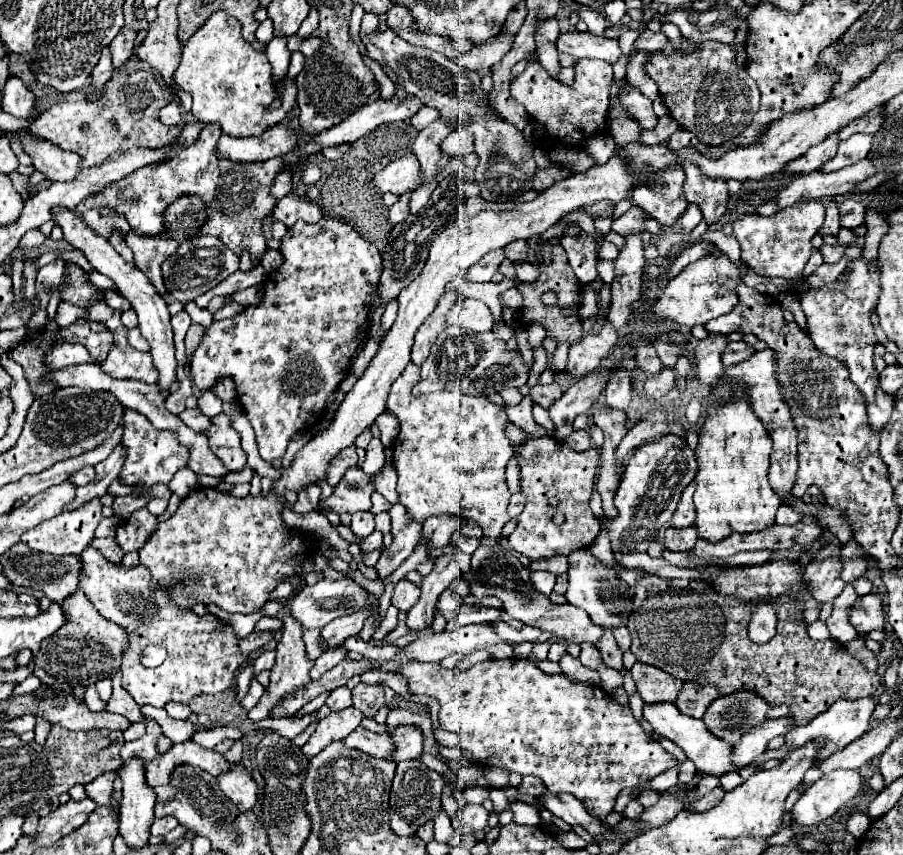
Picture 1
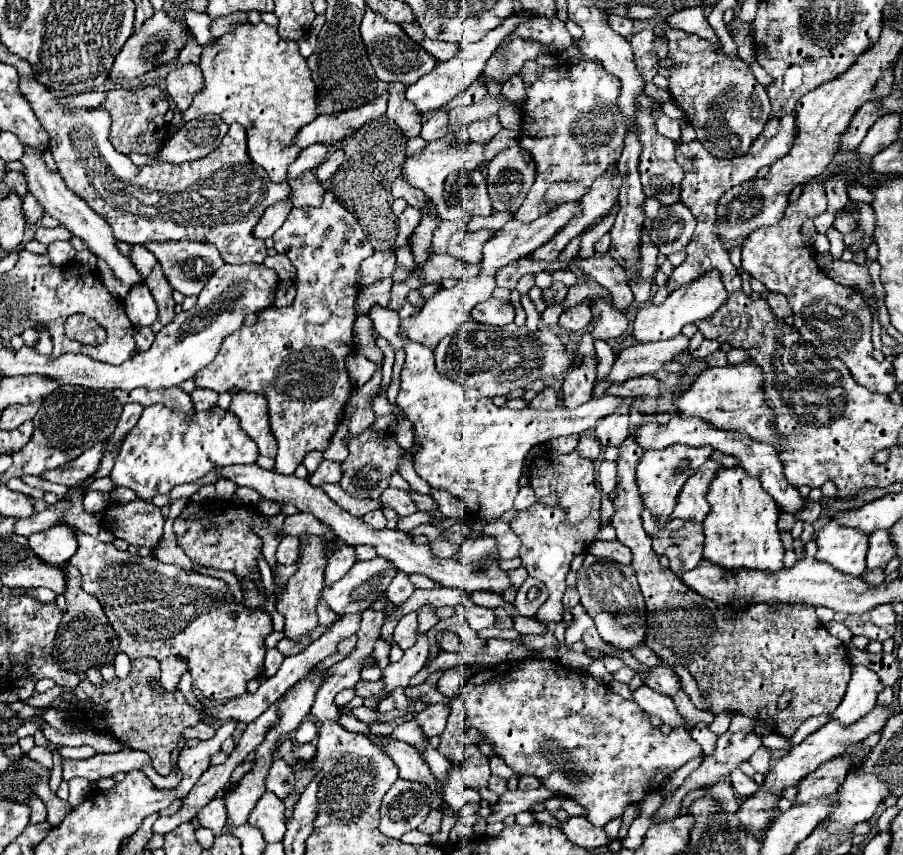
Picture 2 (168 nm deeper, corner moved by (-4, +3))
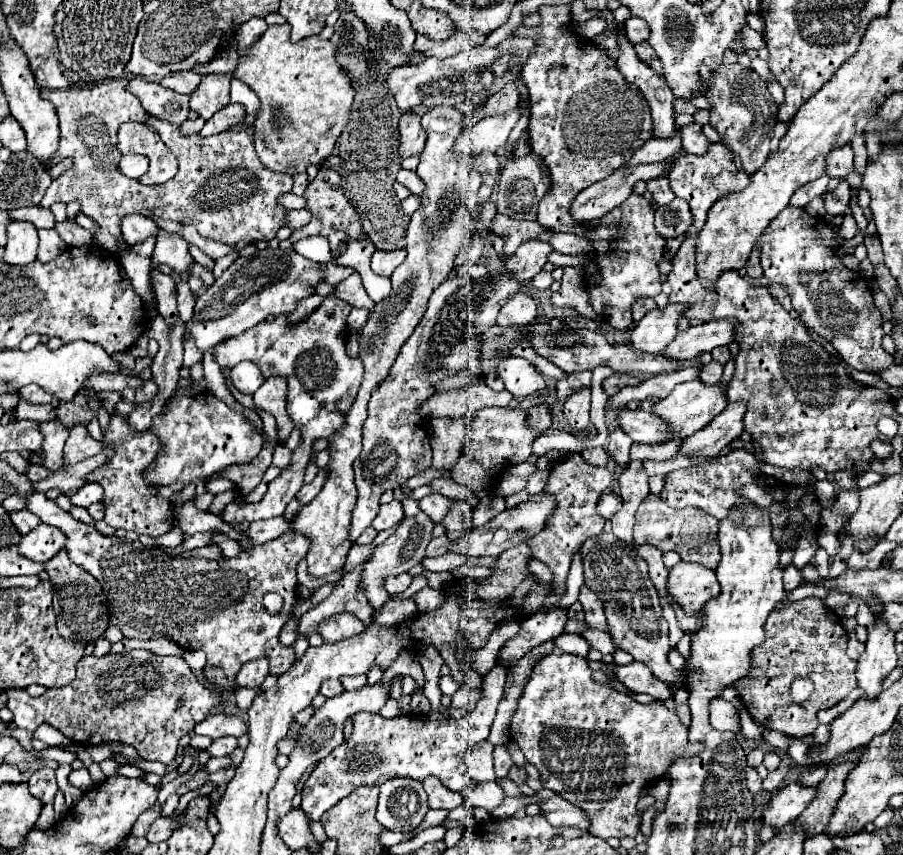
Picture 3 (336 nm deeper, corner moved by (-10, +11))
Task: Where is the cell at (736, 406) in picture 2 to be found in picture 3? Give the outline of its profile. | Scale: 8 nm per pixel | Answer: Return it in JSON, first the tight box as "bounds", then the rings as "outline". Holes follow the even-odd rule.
{"bounds":[654,379,728,439],"outline":[[[702,379],[698,381],[690,381],[690,383],[682,383],[678,385],[670,397],[662,399],[656,407],[654,407],[654,413],[660,415],[674,431],[674,437],[680,439],[680,437],[688,437],[690,433],[706,427],[718,413],[722,413],[722,409],[726,407],[726,389],[728,385],[708,385],[704,383]]]}

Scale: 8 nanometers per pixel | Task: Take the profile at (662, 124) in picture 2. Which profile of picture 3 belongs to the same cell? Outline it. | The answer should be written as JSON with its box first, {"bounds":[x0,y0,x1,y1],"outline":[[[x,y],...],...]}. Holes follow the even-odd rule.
{"bounds":[680,123,710,155],"outline":[[[690,123],[690,125],[680,127],[680,137],[682,137],[682,149],[684,149],[686,153],[694,153],[694,155],[706,153],[706,147],[708,147],[708,143],[710,143],[710,141],[704,137],[702,127],[696,125],[696,123]]]}

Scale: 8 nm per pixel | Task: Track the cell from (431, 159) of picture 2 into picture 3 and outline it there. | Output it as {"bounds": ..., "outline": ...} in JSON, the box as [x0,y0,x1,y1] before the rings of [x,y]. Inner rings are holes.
{"bounds":[454,109,520,155],"outline":[[[514,109],[506,115],[494,115],[482,119],[478,125],[466,129],[458,137],[458,141],[454,143],[454,155],[462,155],[462,153],[480,155],[484,151],[496,153],[498,147],[506,145],[508,135],[516,125],[518,117],[520,117],[520,109]]]}

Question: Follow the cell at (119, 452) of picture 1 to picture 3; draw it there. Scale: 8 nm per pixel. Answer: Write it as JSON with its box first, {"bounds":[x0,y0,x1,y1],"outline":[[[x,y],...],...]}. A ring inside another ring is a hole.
{"bounds":[10,509,40,533],"outline":[[[22,509],[22,511],[14,511],[14,513],[10,513],[10,517],[12,517],[12,523],[16,525],[16,529],[20,531],[20,533],[30,533],[32,529],[36,529],[38,525],[40,525],[40,521],[38,521],[38,515],[34,515],[34,513],[30,513],[28,509]]]}

